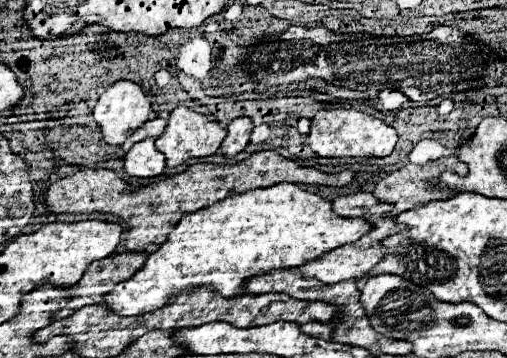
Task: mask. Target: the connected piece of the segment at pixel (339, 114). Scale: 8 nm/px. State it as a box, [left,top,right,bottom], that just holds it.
[310,109,396,157]

